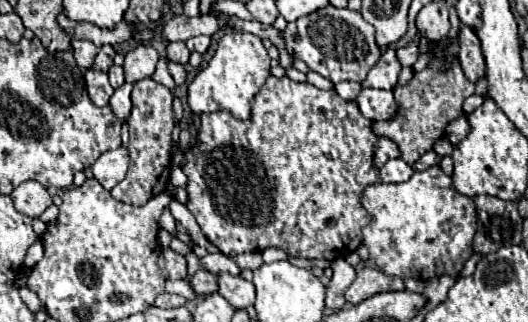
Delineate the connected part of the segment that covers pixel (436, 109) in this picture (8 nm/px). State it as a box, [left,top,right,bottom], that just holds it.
[372,61,474,165]

